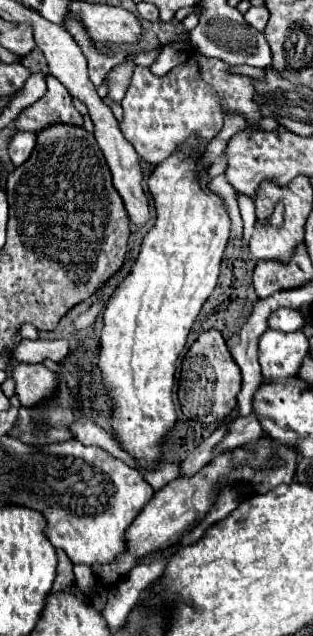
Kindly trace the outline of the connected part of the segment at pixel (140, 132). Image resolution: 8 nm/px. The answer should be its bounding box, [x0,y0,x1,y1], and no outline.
[119,53,261,165]

